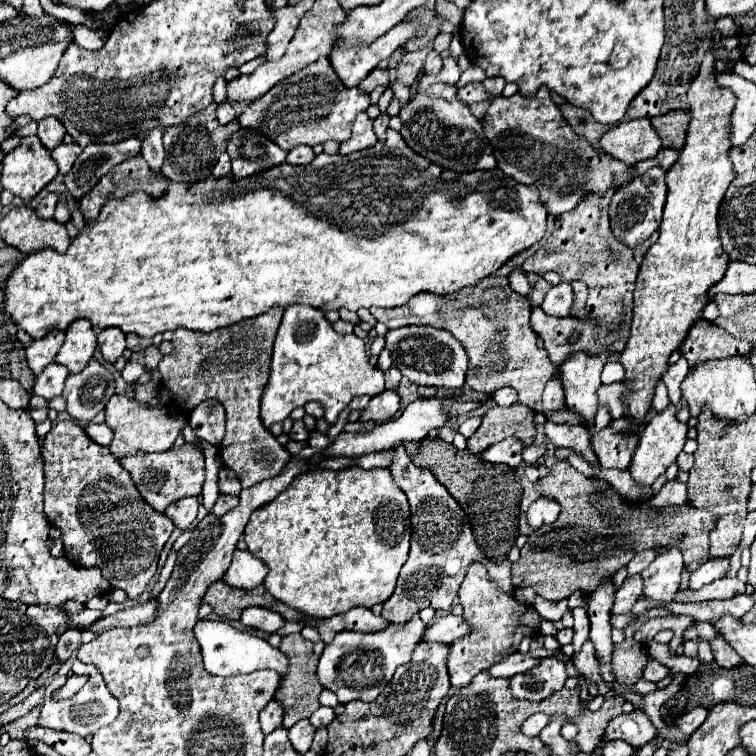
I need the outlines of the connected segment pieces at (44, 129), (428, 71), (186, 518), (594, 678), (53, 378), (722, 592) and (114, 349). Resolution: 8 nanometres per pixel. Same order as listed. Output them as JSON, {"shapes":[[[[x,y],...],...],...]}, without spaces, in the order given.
{"shapes":[[[[52,116],[38,122],[38,138],[42,140],[42,144],[48,150],[54,150],[62,142],[64,134],[66,134],[64,126],[56,118],[52,118]]],[[[432,50],[424,60],[424,74],[426,76],[436,76],[440,72],[440,68],[442,68],[442,58],[440,58],[438,52]]],[[[188,496],[170,504],[164,514],[174,522],[176,528],[186,530],[196,520],[196,512],[198,512],[198,498]]],[[[584,642],[580,654],[576,654],[576,656],[572,658],[572,662],[574,662],[574,666],[578,668],[578,672],[580,672],[586,680],[590,680],[590,682],[594,682],[594,684],[598,686],[598,694],[604,696],[604,694],[610,692],[612,684],[608,684],[608,682],[604,682],[604,680],[600,678],[600,658],[596,656],[592,642]]],[[[56,362],[48,364],[48,368],[40,376],[36,376],[36,382],[34,382],[34,388],[32,388],[34,394],[42,396],[46,400],[60,396],[62,388],[64,388],[64,380],[66,380],[68,374],[70,372],[64,366],[56,364]]],[[[722,578],[718,579],[708,586],[704,586],[698,592],[692,592],[692,602],[700,602],[700,600],[728,600],[732,596],[744,594],[746,592],[746,584],[738,578]]],[[[106,328],[98,334],[98,346],[100,352],[104,356],[106,362],[114,364],[122,352],[126,350],[126,340],[124,340],[124,332],[120,332],[120,328]]]]}

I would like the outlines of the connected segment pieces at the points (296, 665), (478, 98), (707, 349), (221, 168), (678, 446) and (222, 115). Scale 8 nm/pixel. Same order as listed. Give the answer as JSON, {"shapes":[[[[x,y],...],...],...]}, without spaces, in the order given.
{"shapes":[[[[288,634],[282,638],[280,650],[290,658],[290,668],[288,668],[288,676],[284,676],[284,680],[280,682],[280,688],[276,690],[274,698],[280,700],[280,704],[284,704],[284,726],[292,728],[300,718],[308,718],[316,708],[320,708],[318,696],[324,690],[324,686],[316,678],[318,656],[314,654],[310,640],[302,638],[300,634]]],[[[470,82],[470,84],[466,84],[464,88],[460,88],[458,98],[460,98],[464,104],[474,104],[474,102],[482,102],[482,100],[492,100],[492,94],[488,94],[488,92],[482,88],[482,82]]],[[[698,320],[688,330],[688,336],[680,346],[680,354],[688,360],[690,368],[694,368],[706,360],[722,360],[732,356],[748,358],[752,348],[754,346],[750,342],[742,342],[730,336],[724,328],[718,328],[708,320]]],[[[224,152],[224,156],[218,158],[212,174],[214,174],[216,178],[222,178],[222,176],[228,176],[228,174],[230,174],[230,156],[228,156],[226,152]]],[[[670,404],[664,412],[658,412],[654,414],[654,418],[646,424],[644,432],[640,434],[640,442],[638,442],[638,448],[632,456],[632,462],[630,462],[630,468],[628,472],[632,474],[634,482],[636,484],[644,484],[644,486],[652,486],[654,480],[666,472],[666,468],[676,460],[676,456],[682,452],[684,448],[684,442],[686,442],[686,434],[688,434],[688,424],[680,422],[676,418],[676,412],[680,410],[680,406],[674,406]]],[[[222,102],[222,104],[218,104],[218,106],[216,106],[216,118],[218,118],[220,124],[228,124],[228,122],[232,122],[232,120],[236,118],[236,112],[234,112],[232,104],[230,104],[230,102]]]]}

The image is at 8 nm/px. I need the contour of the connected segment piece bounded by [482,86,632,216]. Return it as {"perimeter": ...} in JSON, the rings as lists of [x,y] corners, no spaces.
{"perimeter":[[[546,86],[528,98],[522,94],[494,98],[482,118],[482,126],[492,144],[498,168],[516,182],[536,184],[540,202],[546,204],[548,214],[552,216],[572,210],[584,192],[604,192],[610,186],[622,186],[626,180],[632,180],[632,166],[620,164],[604,154],[598,156],[586,140],[580,140],[580,136],[568,128],[568,122],[560,116]]]}

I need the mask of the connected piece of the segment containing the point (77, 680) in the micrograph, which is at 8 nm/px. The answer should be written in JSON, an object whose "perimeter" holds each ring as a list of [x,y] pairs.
{"perimeter":[[[76,674],[68,676],[66,684],[58,690],[58,698],[62,700],[62,698],[70,698],[70,696],[74,696],[74,694],[86,684],[86,680],[88,680],[88,676],[76,676]]]}

